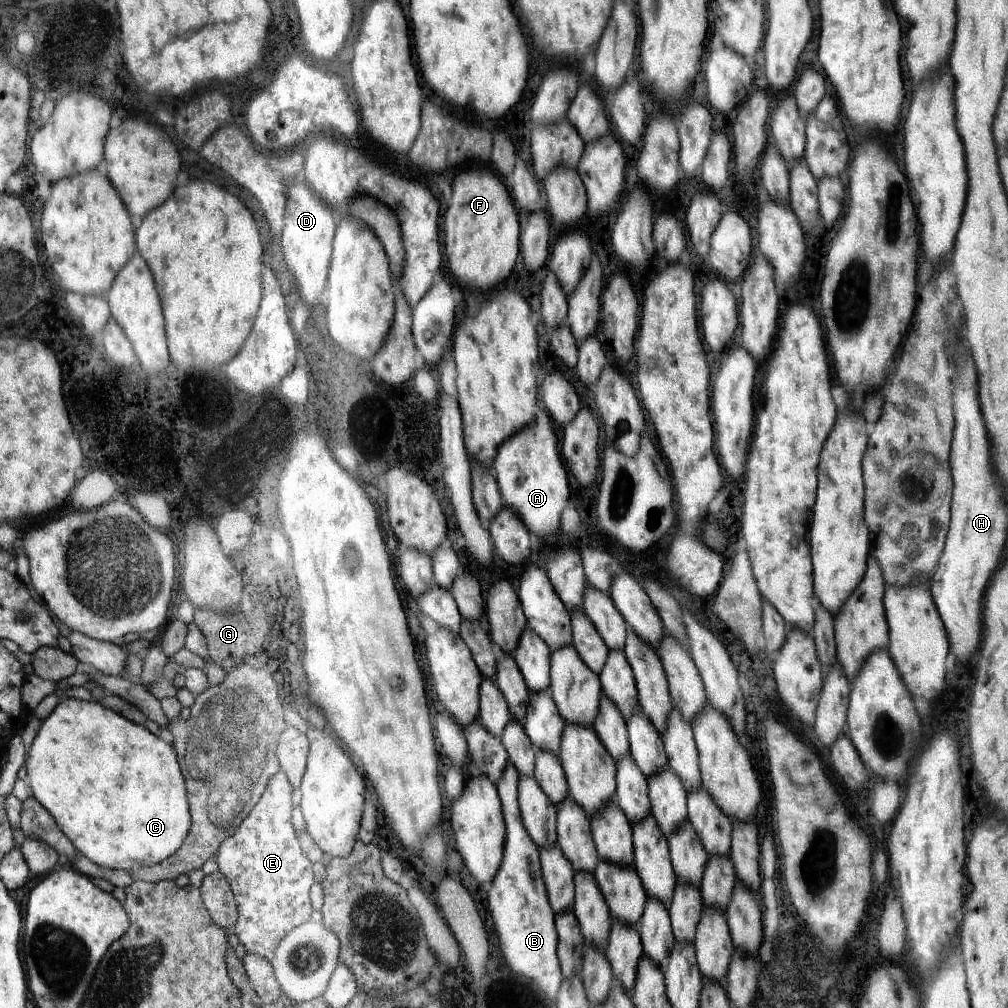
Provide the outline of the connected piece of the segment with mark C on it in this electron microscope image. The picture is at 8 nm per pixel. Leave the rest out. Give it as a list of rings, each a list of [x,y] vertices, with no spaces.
[[[62,698],[52,714],[40,724],[38,734],[36,734],[34,742],[32,742],[28,758],[26,758],[28,786],[32,790],[32,797],[52,816],[62,833],[72,842],[78,855],[83,855],[94,864],[106,869],[124,869],[130,872],[141,867],[159,864],[182,846],[191,826],[191,817],[185,779],[183,778],[177,755],[170,744],[152,734],[144,726],[131,722],[124,716],[91,699],[80,701],[76,698]]]

